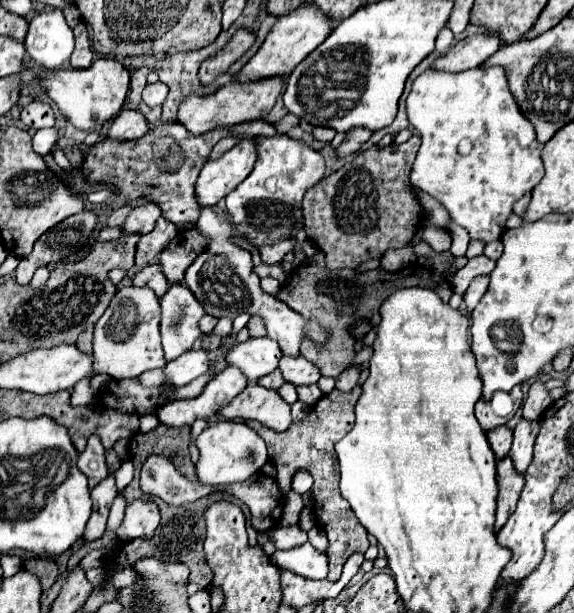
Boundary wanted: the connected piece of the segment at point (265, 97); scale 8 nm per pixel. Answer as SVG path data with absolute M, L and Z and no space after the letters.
M267 78L267 80L249 82L249 84L241 84L233 80L223 84L215 94L185 98L177 110L177 122L183 124L191 134L205 134L215 128L231 128L239 122L263 120L275 106L275 98L281 94L281 90L283 90L283 78L279 80Z

